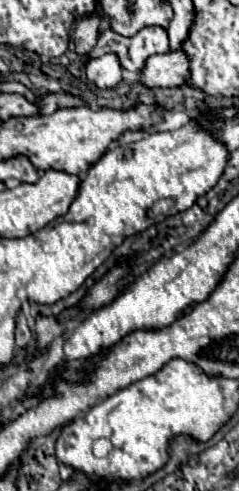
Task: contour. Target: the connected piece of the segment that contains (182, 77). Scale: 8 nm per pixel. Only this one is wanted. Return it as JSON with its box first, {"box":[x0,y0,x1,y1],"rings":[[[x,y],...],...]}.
{"box":[140,48,190,88],"rings":[[[182,48],[166,54],[154,54],[140,72],[140,82],[150,88],[180,88],[190,80],[190,60]]]}

